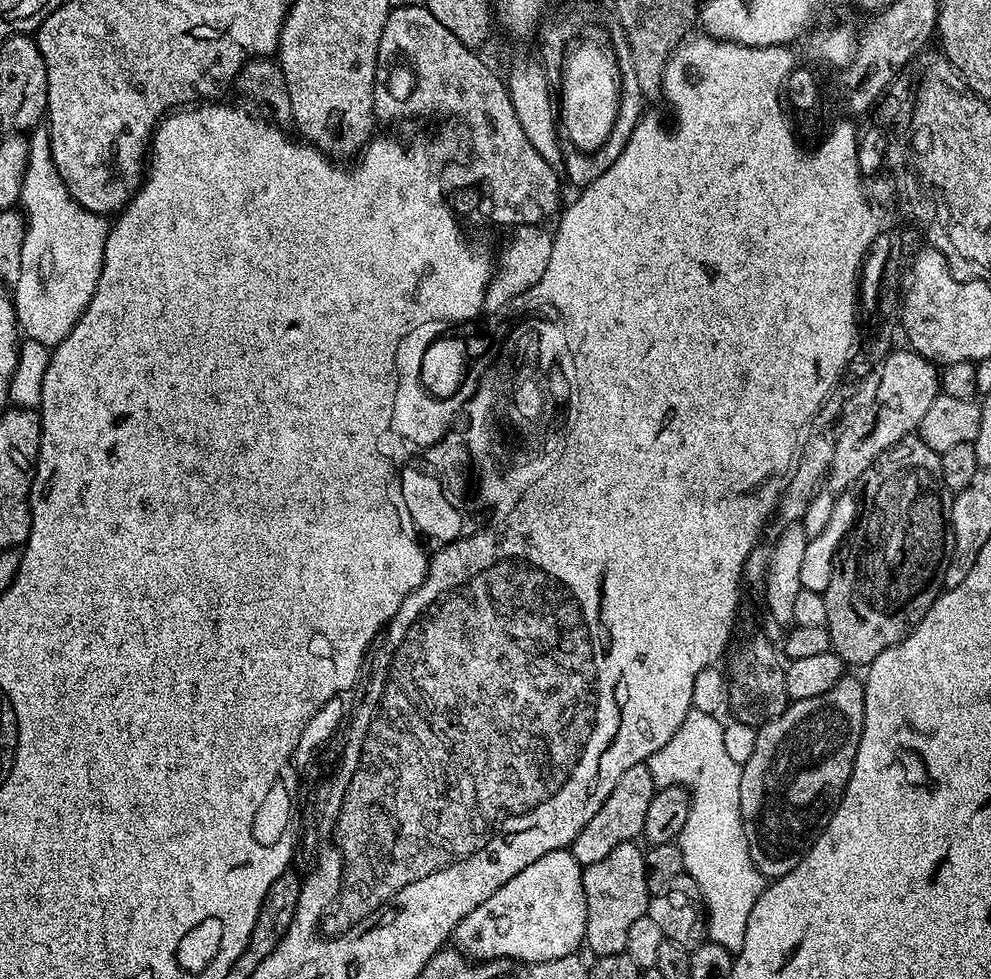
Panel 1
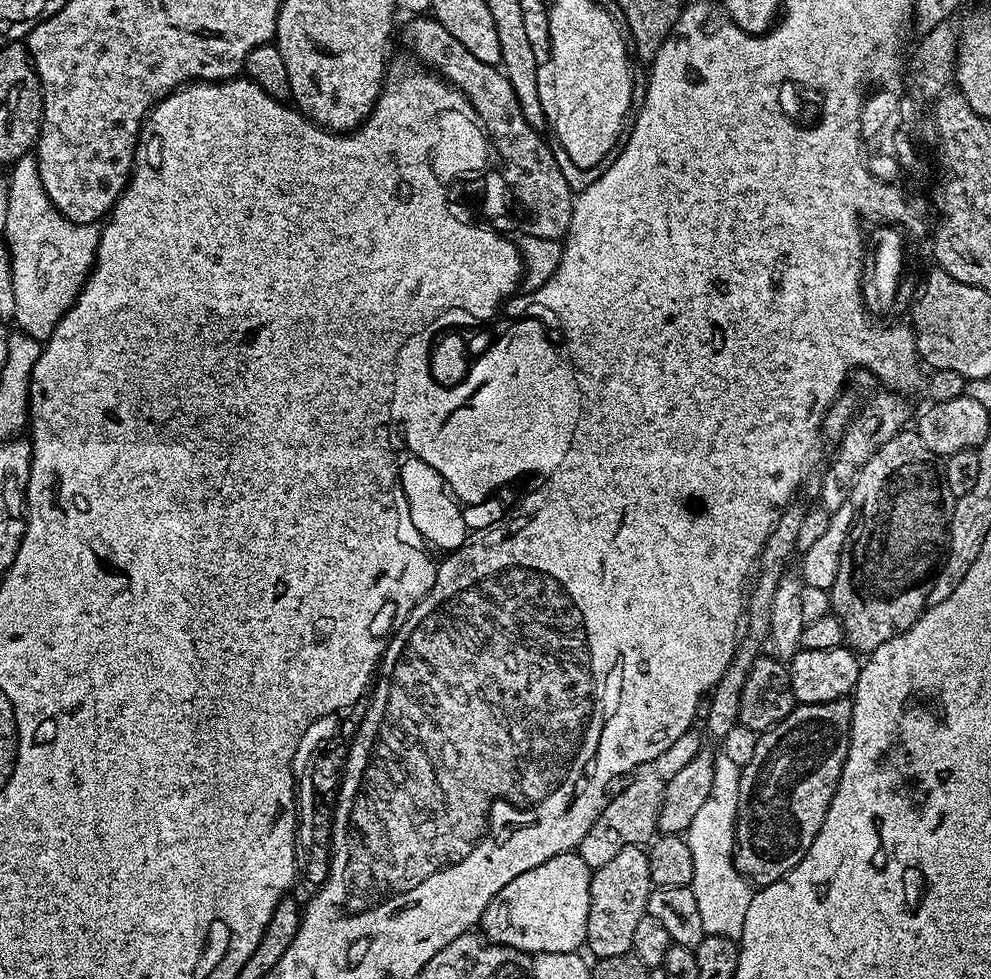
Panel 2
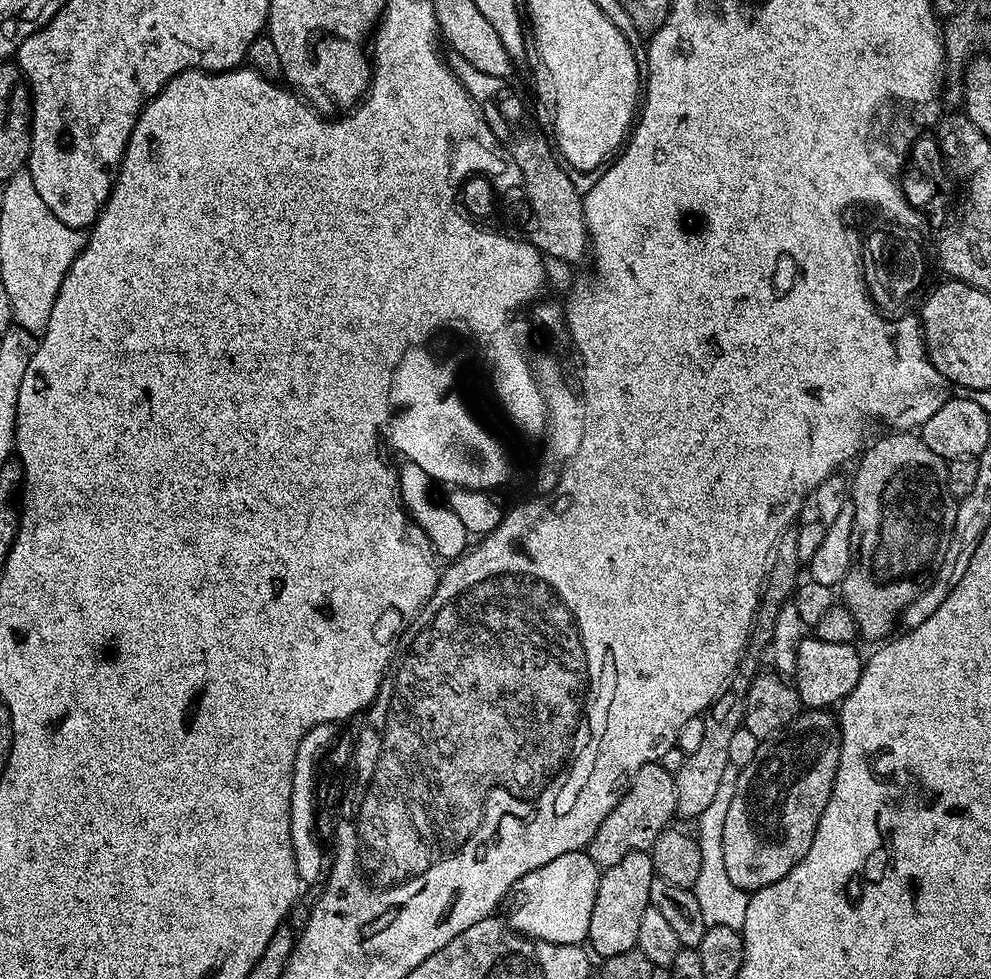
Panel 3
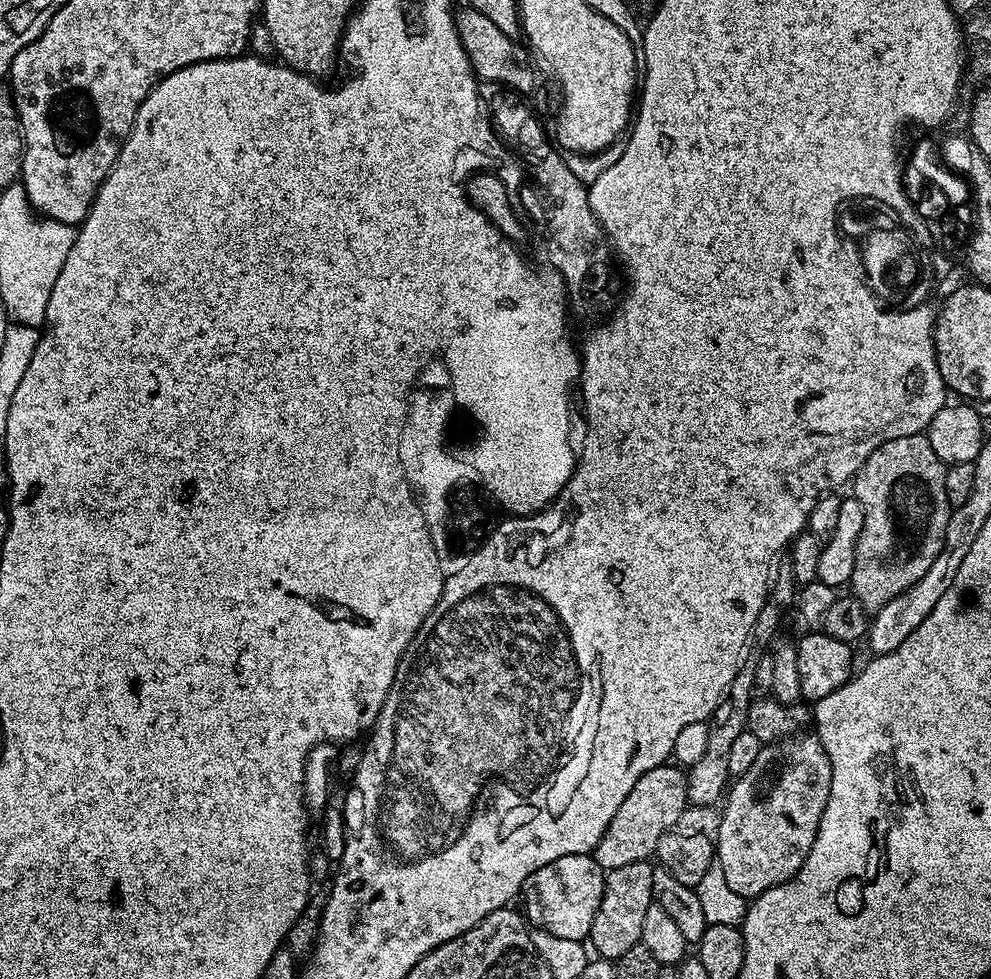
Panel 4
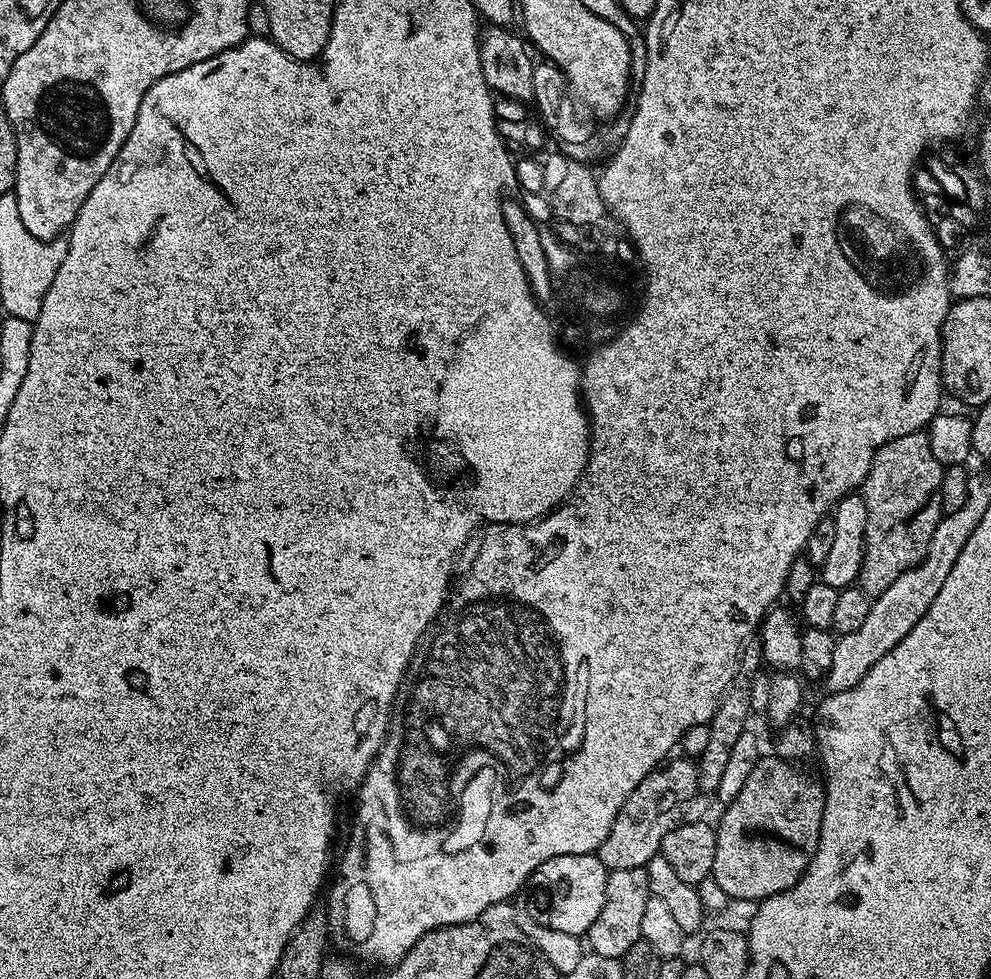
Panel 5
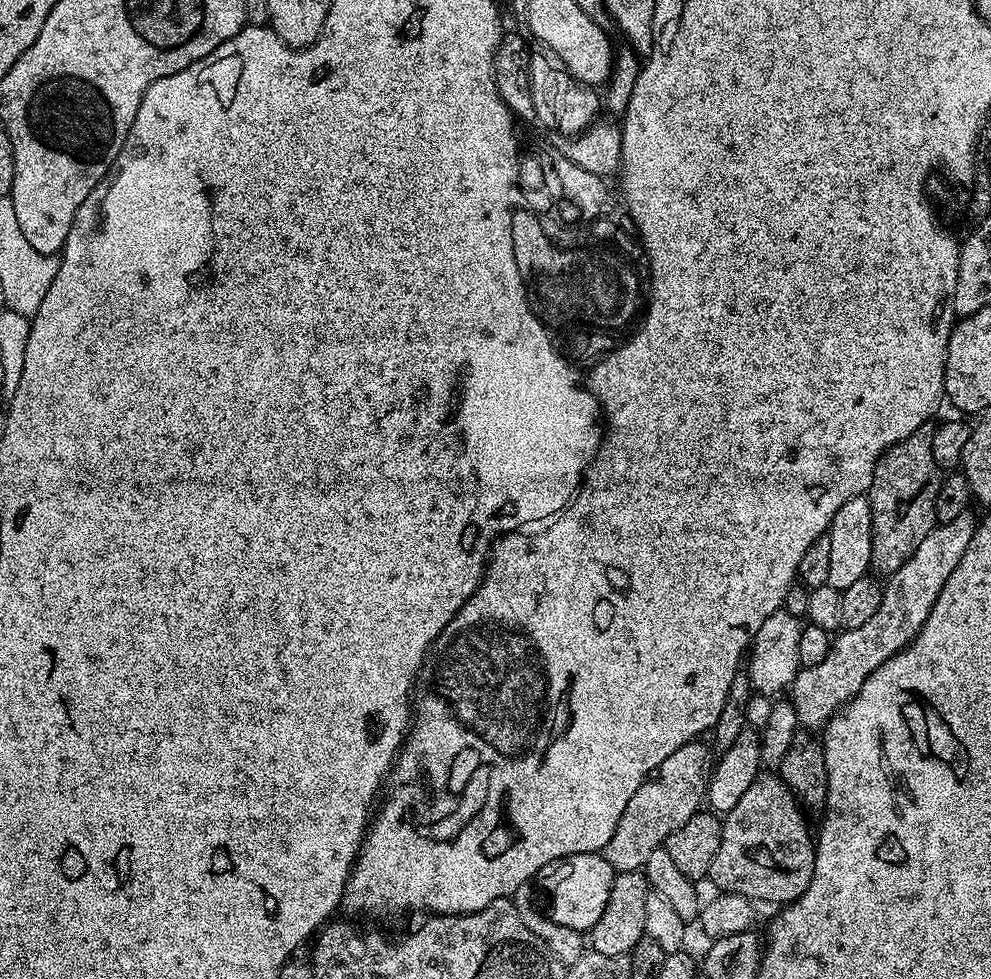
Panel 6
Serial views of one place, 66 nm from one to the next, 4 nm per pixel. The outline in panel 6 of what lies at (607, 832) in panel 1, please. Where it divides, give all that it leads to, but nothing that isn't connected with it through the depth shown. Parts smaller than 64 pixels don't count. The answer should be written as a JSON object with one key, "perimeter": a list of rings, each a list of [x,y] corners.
{"perimeter":[[[693,742],[678,746],[670,758],[656,767],[654,775],[645,780],[634,798],[622,810],[618,826],[614,826],[614,838],[606,842],[602,854],[615,872],[639,872],[646,858],[663,845],[668,835],[674,834],[678,826],[686,826],[690,818],[701,811],[706,800],[708,781],[714,767],[714,756],[704,742]]]}

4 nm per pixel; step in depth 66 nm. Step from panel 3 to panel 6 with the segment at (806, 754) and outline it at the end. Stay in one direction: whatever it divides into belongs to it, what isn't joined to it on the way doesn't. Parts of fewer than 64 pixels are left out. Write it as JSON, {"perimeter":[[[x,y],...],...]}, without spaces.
{"perimeter":[[[761,774],[757,776],[755,782],[750,786],[750,790],[746,790],[746,794],[742,794],[742,799],[738,801],[738,806],[734,806],[734,810],[730,810],[722,820],[722,838],[718,846],[718,854],[714,854],[714,862],[710,862],[710,870],[707,879],[713,880],[717,884],[721,893],[733,892],[739,896],[746,897],[747,900],[759,902],[765,900],[768,904],[776,904],[775,906],[783,906],[792,903],[800,897],[806,890],[806,886],[810,886],[810,878],[814,874],[814,862],[816,861],[816,845],[814,843],[814,832],[808,829],[808,820],[805,809],[802,807],[799,799],[788,788],[787,784],[776,774]]]}

